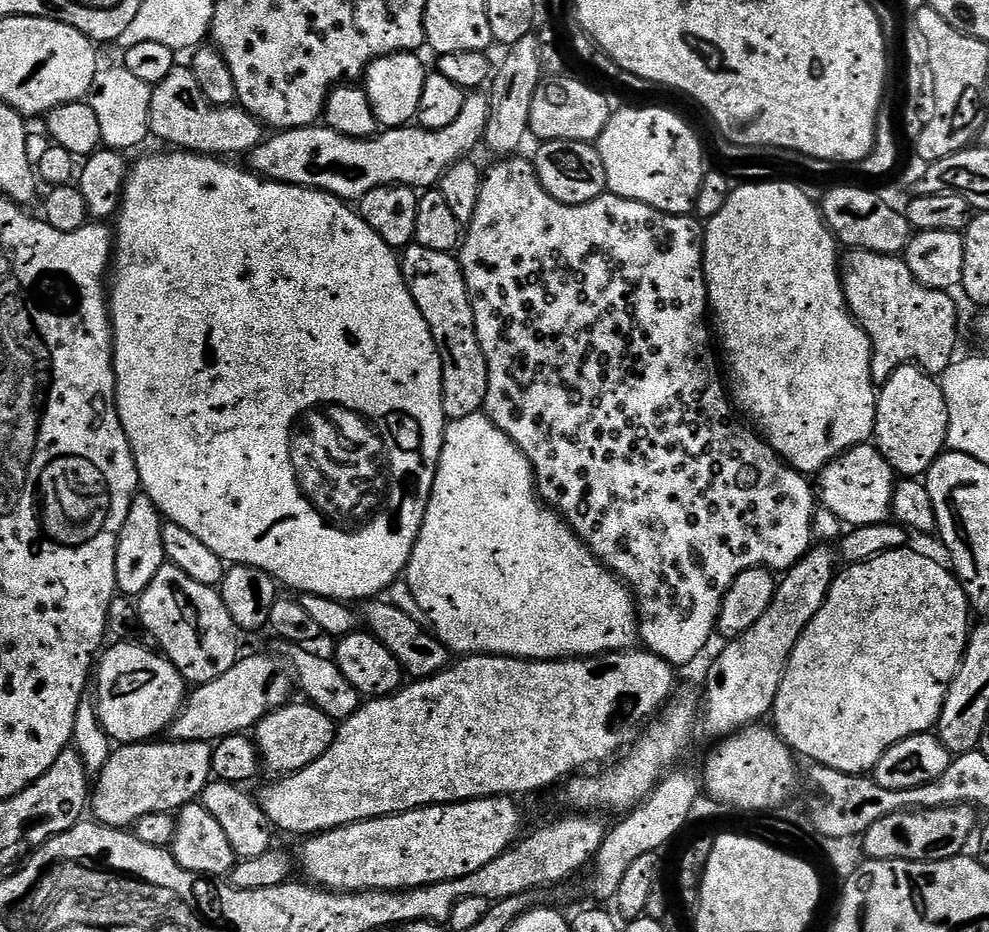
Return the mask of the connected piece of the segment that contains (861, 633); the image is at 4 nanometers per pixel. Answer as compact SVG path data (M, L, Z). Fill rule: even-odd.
M911 547L899 548L893 552L884 552L861 564L845 567L836 577L832 589L828 591L826 602L818 614L806 626L806 630L798 638L794 650L788 659L788 668L778 690L776 707L774 709L774 727L787 741L788 747L796 753L797 757L808 759L812 764L821 764L834 770L842 770L846 774L868 774L875 769L876 763L898 742L919 732L932 732L940 722L944 703L947 700L948 690L952 680L959 672L963 662L964 652L967 650L970 635L968 612L970 605L964 587L956 579L956 573L951 567L939 564L932 556L924 552L912 552Z

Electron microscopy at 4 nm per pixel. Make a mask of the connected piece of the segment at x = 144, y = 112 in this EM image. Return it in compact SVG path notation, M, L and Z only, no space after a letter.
M116 64L110 68L99 69L88 95L88 103L98 117L100 124L101 143L107 149L119 152L138 147L151 135L149 126L151 85L126 70L123 65Z

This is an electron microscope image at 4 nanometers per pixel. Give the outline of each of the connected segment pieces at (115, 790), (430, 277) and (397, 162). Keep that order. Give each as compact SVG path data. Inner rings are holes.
M177 740L168 744L141 742L117 747L94 780L90 812L108 828L131 829L146 814L171 812L193 803L203 793L212 776L211 743Z
M413 242L403 249L400 268L404 272L406 286L414 298L418 310L422 310L422 318L426 318L426 322L434 334L436 349L440 352L440 361L444 371L442 374L444 415L449 421L470 418L470 414L483 409L488 389L488 367L486 366L486 358L482 354L482 346L478 342L472 299L468 293L464 272L460 268L460 261L451 252L426 250L426 246Z
M482 94L469 95L462 106L462 114L458 114L456 121L442 130L405 126L389 128L377 135L369 136L366 140L359 140L338 134L327 126L286 128L269 135L254 151L247 153L247 167L266 180L314 188L317 192L329 192L345 202L359 201L360 197L370 194L370 190L387 184L404 184L408 188L428 190L439 185L440 179L446 174L446 170L450 170L450 166L472 154L468 152L474 151L476 147L481 147L490 111L490 100L487 95L478 95Z

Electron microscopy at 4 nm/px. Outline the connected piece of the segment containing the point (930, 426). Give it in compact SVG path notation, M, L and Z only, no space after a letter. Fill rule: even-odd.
M904 364L879 389L876 398L877 450L900 478L920 478L947 445L948 414L941 381L915 364Z

